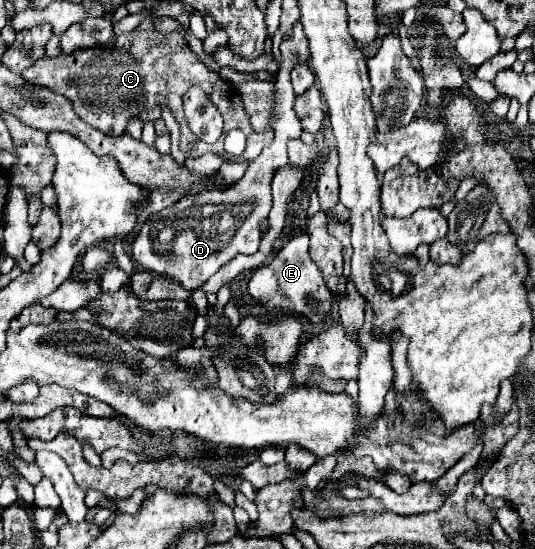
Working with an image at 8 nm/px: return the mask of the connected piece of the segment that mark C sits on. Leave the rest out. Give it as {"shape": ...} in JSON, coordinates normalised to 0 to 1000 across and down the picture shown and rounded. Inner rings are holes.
{"shape":[[[277,29],[267,36],[239,69],[213,69],[183,87],[146,91],[127,102],[123,98],[112,98],[105,106],[82,102],[67,117],[60,117],[41,135],[41,142],[67,157],[86,157],[97,168],[112,168],[138,189],[142,208],[157,222],[172,226],[176,233],[191,237],[194,244],[217,244],[217,248],[236,237],[236,226],[243,215],[258,211],[273,193],[280,197],[280,168],[284,168],[284,175],[292,175],[292,186],[318,193],[318,200],[325,204],[325,211],[336,226],[336,237],[340,237],[336,270],[344,273],[348,284],[370,284],[370,273],[378,281],[378,270],[370,266],[374,259],[366,259],[363,244],[355,240],[348,215],[344,215],[344,197],[340,197],[340,179],[359,153],[370,155],[385,173],[387,166],[404,157],[404,166],[393,171],[393,180],[419,211],[419,240],[445,233],[460,248],[467,248],[467,255],[464,255],[467,277],[456,277],[449,284],[449,291],[475,291],[486,281],[486,270],[493,262],[505,262],[505,255],[512,248],[508,240],[490,240],[490,244],[475,240],[445,164],[434,153],[411,146],[411,138],[404,131],[396,131],[370,106],[370,98],[351,84],[351,77],[336,62],[292,58],[288,29]],[[138,120],[142,120],[142,135],[131,138]]]}

